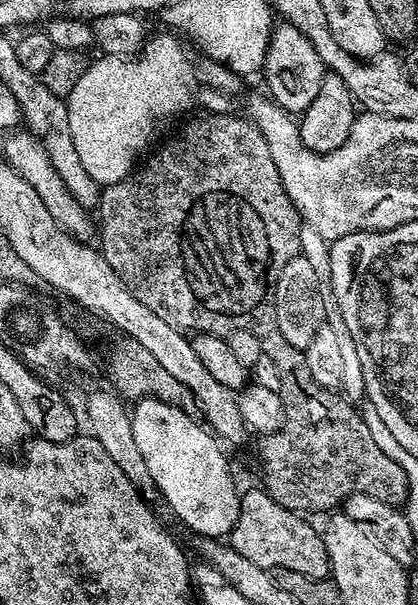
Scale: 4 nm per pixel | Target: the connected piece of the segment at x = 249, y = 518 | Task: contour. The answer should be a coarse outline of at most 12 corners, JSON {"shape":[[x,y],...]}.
{"shape":[[262,487],[244,492],[229,544],[257,567],[327,577],[320,530]]}

